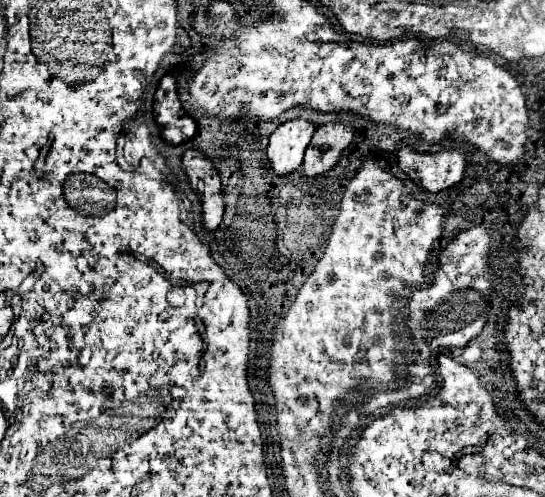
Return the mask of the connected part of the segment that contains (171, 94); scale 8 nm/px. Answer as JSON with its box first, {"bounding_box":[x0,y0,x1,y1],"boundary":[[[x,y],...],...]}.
{"bounding_box":[154,75,196,145],"boundary":[[[166,75],[154,95],[154,117],[160,125],[160,137],[170,145],[180,145],[194,137],[196,121],[182,109],[174,75]]]}

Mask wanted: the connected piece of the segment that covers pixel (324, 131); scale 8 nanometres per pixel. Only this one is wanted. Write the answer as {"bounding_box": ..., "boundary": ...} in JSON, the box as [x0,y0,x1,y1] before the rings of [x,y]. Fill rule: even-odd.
{"bounding_box":[302,123,354,177],"boundary":[[[330,123],[318,127],[304,155],[304,163],[302,163],[304,175],[318,177],[330,171],[338,163],[342,151],[352,143],[352,139],[354,139],[354,131],[350,125]]]}

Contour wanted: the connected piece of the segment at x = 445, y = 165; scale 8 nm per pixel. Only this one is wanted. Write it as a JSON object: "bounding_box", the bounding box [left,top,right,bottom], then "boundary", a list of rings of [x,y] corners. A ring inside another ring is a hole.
{"bounding_box":[398,147,466,193],"boundary":[[[410,147],[398,151],[398,167],[424,191],[438,193],[458,183],[466,169],[462,151],[450,149],[436,155],[420,155]]]}

